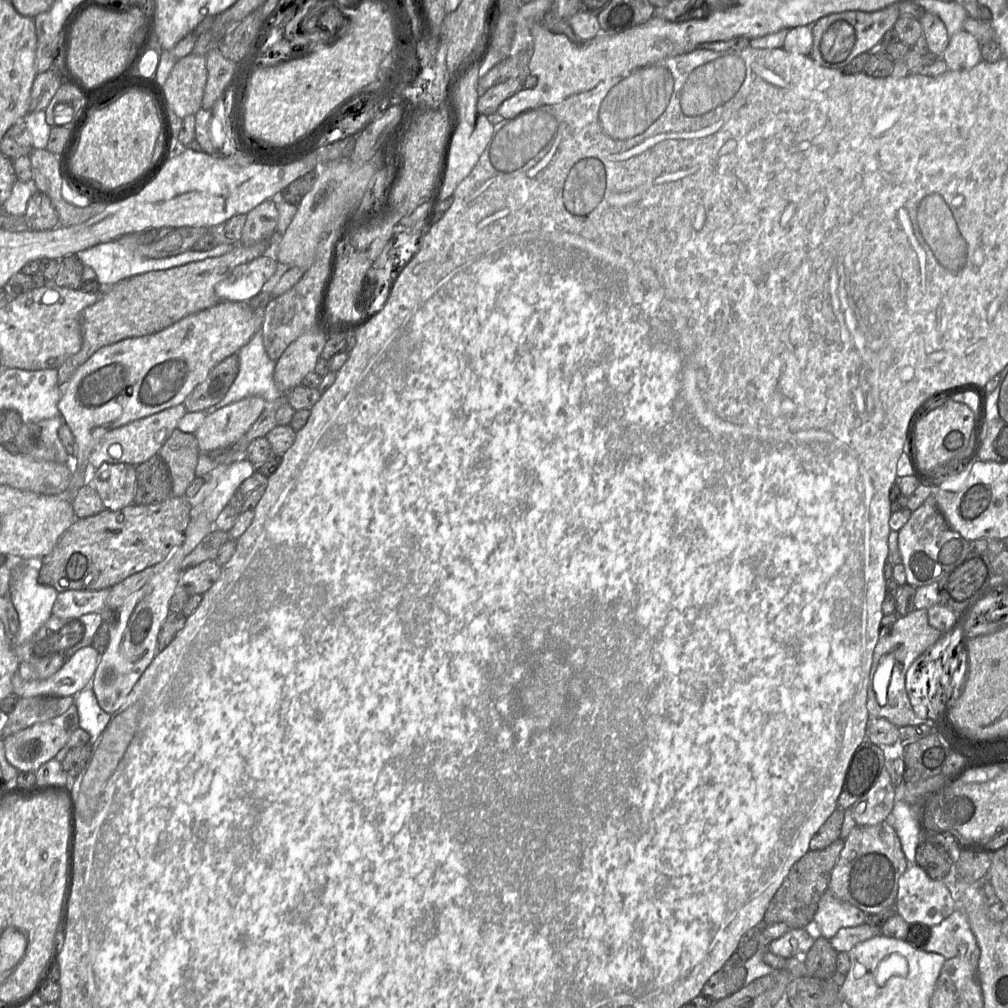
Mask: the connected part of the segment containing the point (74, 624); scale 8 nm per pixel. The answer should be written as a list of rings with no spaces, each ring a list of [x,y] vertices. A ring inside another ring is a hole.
[[[88,613],[66,619],[51,616],[25,643],[15,645],[18,660],[30,663],[35,668],[38,679],[47,679],[57,673],[75,652],[91,646],[93,636],[102,622],[101,613]]]

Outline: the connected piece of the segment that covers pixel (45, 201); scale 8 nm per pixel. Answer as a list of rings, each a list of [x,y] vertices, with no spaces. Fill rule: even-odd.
[[[39,191],[30,197],[23,217],[31,230],[44,231],[59,226],[58,214],[50,198]]]

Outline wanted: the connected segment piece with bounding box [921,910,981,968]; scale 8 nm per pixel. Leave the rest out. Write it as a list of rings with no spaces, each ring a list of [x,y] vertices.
[[[960,910],[932,926],[929,941],[921,949],[941,954],[946,960],[966,956],[978,968],[981,950],[968,920]]]

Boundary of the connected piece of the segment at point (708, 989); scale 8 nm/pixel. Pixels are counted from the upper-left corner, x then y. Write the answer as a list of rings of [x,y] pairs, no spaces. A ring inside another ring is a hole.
[[[728,962],[706,982],[701,995],[716,1002],[740,990],[745,985],[746,968],[744,963]]]

